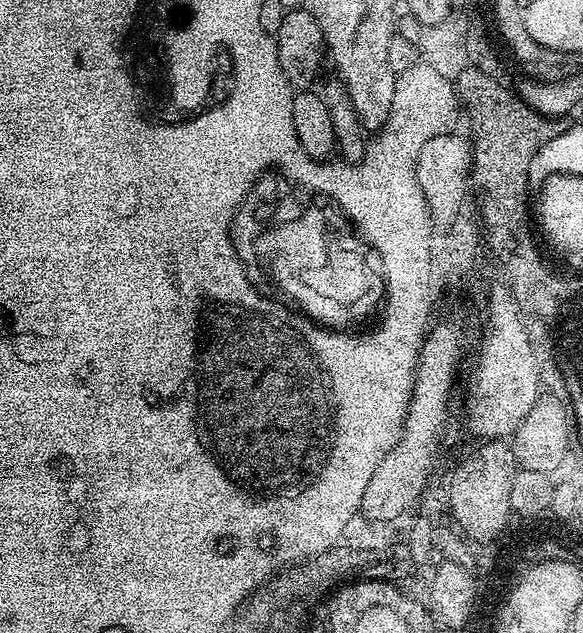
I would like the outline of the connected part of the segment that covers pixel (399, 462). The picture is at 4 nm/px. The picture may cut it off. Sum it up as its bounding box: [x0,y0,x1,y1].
[360,323,462,519]

